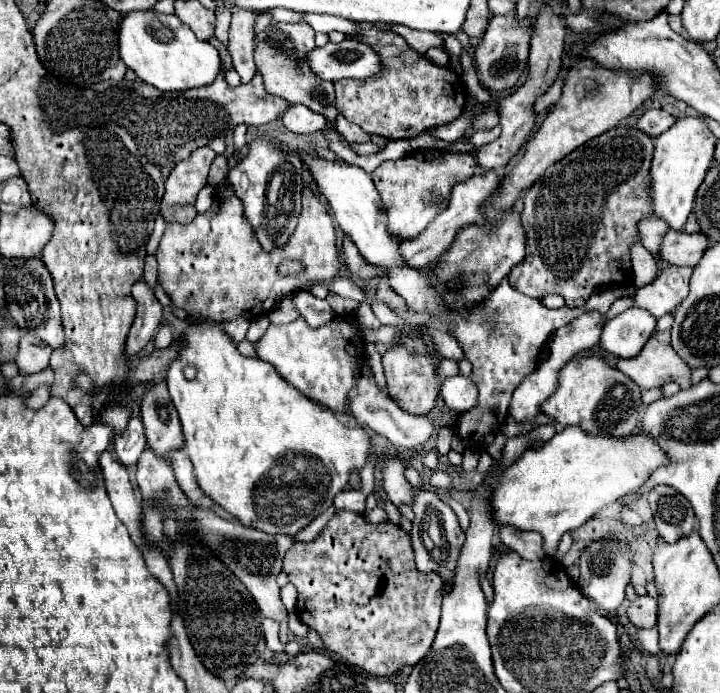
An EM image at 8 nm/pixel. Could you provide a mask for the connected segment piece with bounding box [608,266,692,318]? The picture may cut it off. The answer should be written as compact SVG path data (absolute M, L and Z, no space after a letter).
M668 266L650 284L636 288L636 296L618 298L610 306L608 316L614 318L618 312L624 312L630 306L638 306L642 310L648 310L654 318L670 314L688 296L690 276L692 276L692 268Z

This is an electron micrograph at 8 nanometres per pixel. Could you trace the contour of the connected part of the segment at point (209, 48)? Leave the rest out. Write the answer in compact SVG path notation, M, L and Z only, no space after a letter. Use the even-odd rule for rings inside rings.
M130 12L124 14L120 24L120 58L136 72L136 76L162 92L190 90L212 84L220 72L218 50L204 40L198 40L194 32L178 20L174 14L156 12Z

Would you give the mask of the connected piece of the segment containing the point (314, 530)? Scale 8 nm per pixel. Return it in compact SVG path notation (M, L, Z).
M334 507L328 508L322 516L316 516L306 528L302 528L302 532L298 532L296 536L294 536L294 540L296 542L310 542L310 540L314 540L320 532L322 532L322 528L328 524L328 520L334 516Z

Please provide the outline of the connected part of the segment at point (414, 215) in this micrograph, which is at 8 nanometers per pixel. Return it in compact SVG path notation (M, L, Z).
M416 150L400 160L386 160L374 172L372 180L388 210L388 232L400 240L416 238L450 202L452 186L466 182L478 172L472 154L446 152L446 150Z

